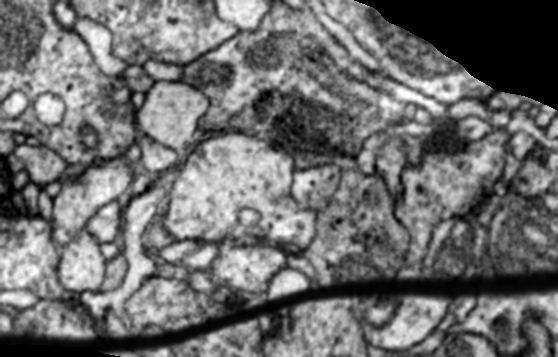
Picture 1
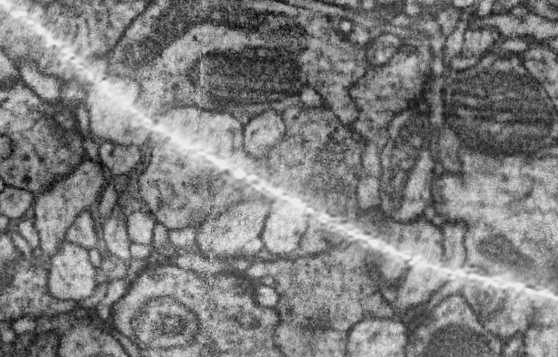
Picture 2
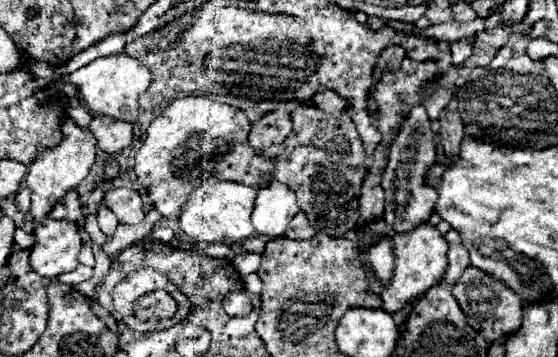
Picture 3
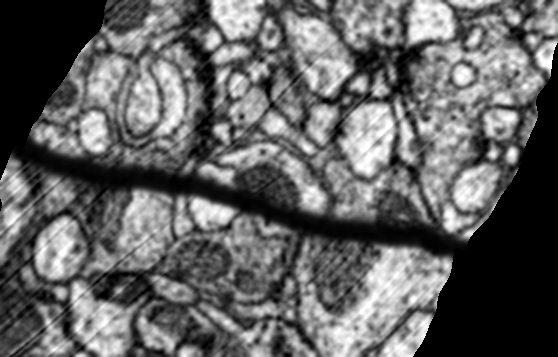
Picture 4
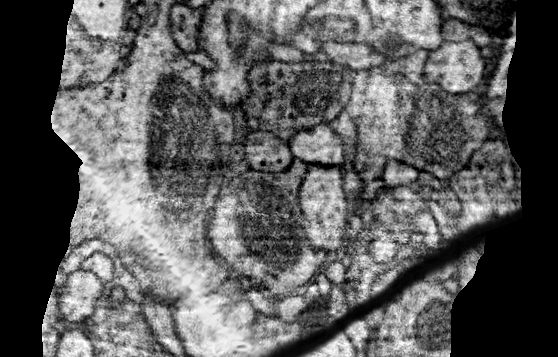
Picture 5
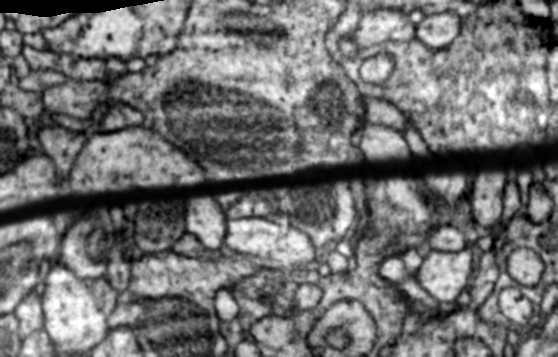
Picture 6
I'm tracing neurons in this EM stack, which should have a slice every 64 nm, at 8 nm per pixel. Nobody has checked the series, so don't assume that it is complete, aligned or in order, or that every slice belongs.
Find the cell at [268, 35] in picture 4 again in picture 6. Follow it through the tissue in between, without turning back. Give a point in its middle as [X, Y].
[449, 240]

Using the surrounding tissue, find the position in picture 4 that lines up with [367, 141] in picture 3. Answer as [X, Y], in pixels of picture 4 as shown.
[244, 311]

